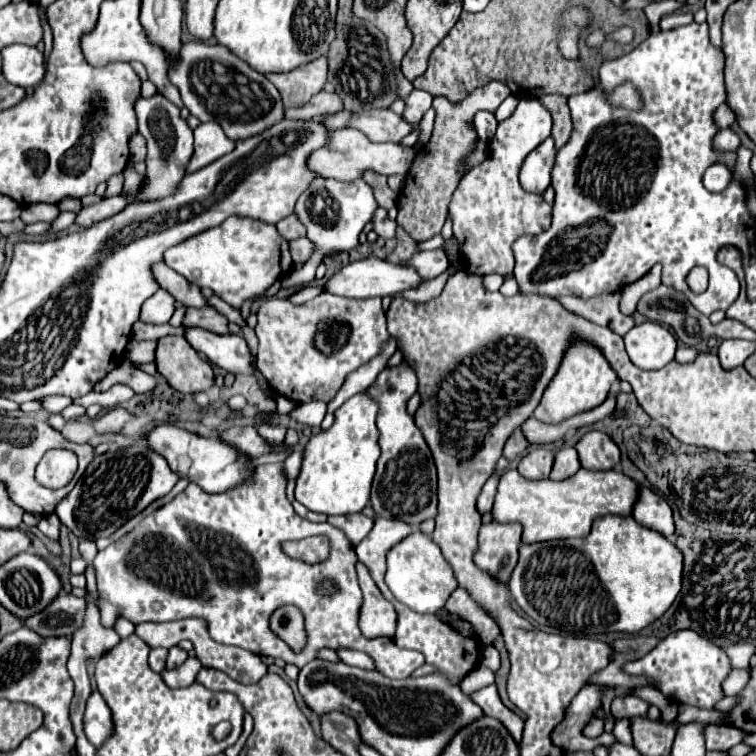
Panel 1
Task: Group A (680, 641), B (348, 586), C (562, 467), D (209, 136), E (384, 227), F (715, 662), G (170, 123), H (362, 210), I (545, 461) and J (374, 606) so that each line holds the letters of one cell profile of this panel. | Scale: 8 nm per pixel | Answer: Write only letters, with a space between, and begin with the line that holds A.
A F
B
C
D
E
G
H
I
J

